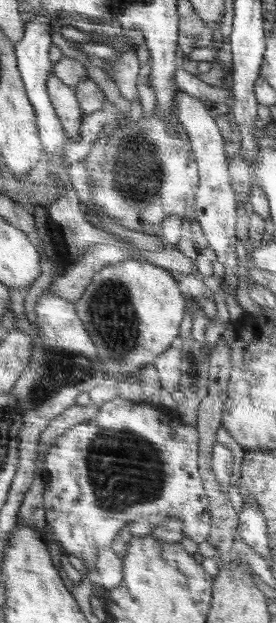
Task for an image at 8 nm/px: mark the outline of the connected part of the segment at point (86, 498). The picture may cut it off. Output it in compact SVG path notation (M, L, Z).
M118 397L106 402L96 417L68 429L50 446L44 458L45 523L49 533L62 544L65 554L80 558L88 564L93 575L98 548L102 545L112 547L118 533L138 520L146 520L155 527L166 518L178 518L184 536L197 543L208 540L212 512L197 465L200 432L196 426L180 422L176 411Z

